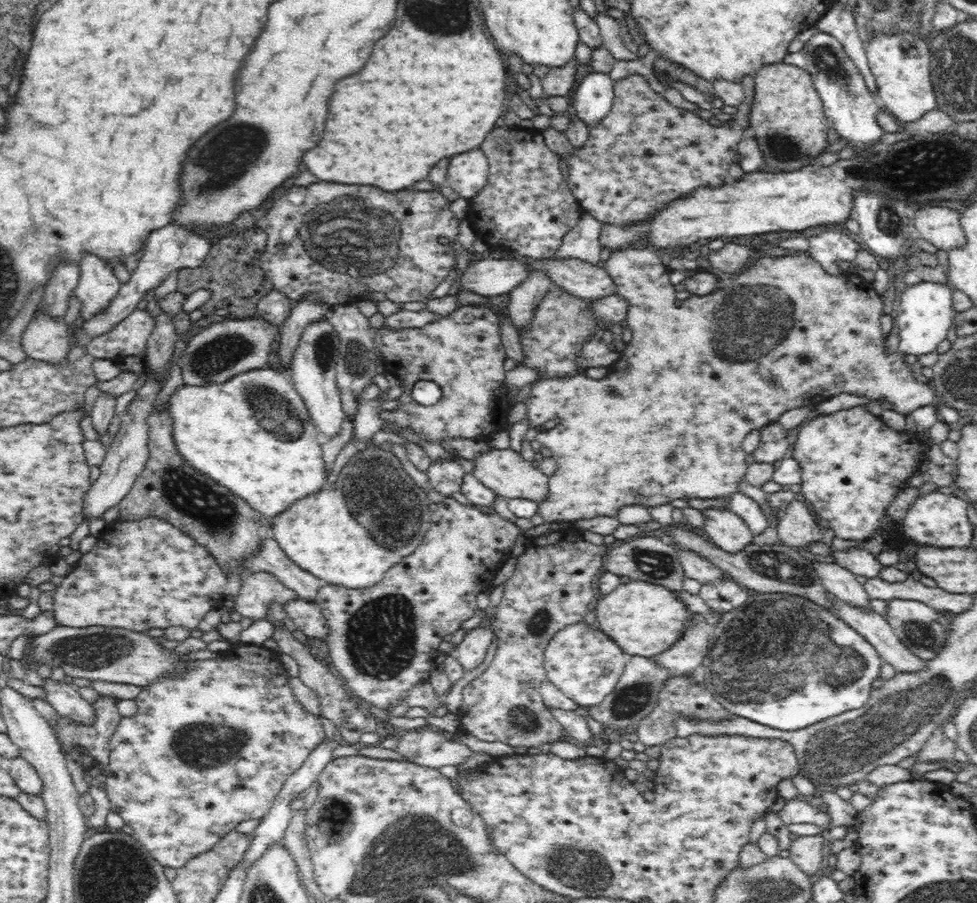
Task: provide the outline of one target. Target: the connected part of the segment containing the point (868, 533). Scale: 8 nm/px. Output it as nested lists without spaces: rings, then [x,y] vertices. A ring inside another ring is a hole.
[[[858,405],[827,415],[809,417],[792,433],[791,443],[792,456],[801,468],[799,497],[811,507],[817,518],[828,520],[828,526],[834,530],[836,537],[866,541],[878,530],[883,530],[887,534],[889,548],[892,550],[898,551],[898,548],[908,544],[907,539],[910,538],[896,535],[894,526],[898,526],[898,523],[888,521],[886,510],[894,502],[898,492],[906,488],[908,480],[916,474],[914,470],[916,462],[928,456],[926,452],[929,446],[923,444],[916,437],[916,433],[892,430],[880,416],[870,413],[866,405]]]

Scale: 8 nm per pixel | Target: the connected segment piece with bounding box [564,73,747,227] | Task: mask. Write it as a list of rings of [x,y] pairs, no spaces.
[[[633,74],[624,77],[614,82],[614,100],[611,111],[608,112],[598,124],[594,124],[590,128],[588,140],[584,142],[582,148],[574,148],[570,157],[564,163],[568,166],[569,176],[566,178],[566,184],[580,207],[594,217],[603,225],[614,225],[620,227],[630,227],[637,223],[646,223],[649,219],[657,216],[657,213],[664,209],[669,203],[675,202],[678,198],[685,198],[692,195],[696,190],[710,186],[722,186],[725,184],[726,178],[730,176],[729,167],[731,166],[732,158],[736,154],[737,146],[743,140],[744,134],[747,130],[741,127],[736,120],[728,121],[720,126],[710,125],[708,120],[702,120],[694,112],[674,107],[665,101],[664,93],[656,93],[644,77]]]

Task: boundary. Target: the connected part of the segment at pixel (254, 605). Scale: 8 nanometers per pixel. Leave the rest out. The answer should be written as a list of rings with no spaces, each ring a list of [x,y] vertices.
[[[258,571],[243,578],[233,610],[255,621],[265,618],[272,601],[283,606],[290,599],[300,598],[272,573]]]

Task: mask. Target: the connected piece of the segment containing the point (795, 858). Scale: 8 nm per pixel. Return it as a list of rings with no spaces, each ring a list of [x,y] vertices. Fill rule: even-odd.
[[[826,831],[815,836],[798,836],[793,839],[789,848],[789,858],[804,874],[811,877],[825,865],[827,840]]]

